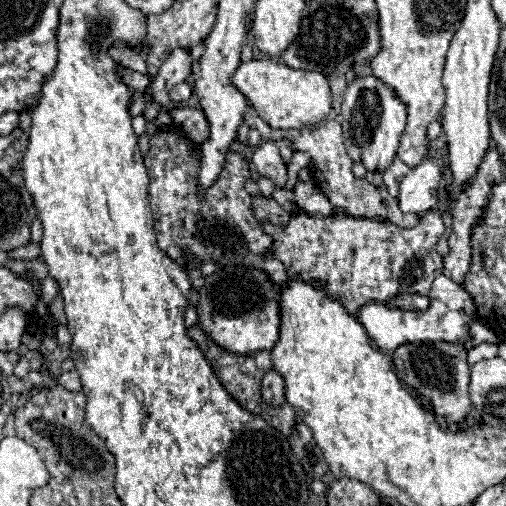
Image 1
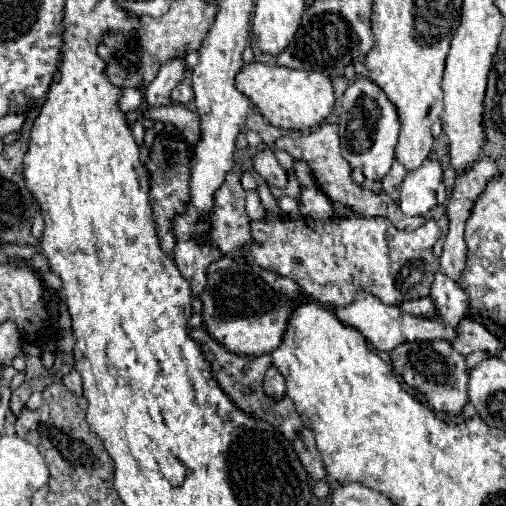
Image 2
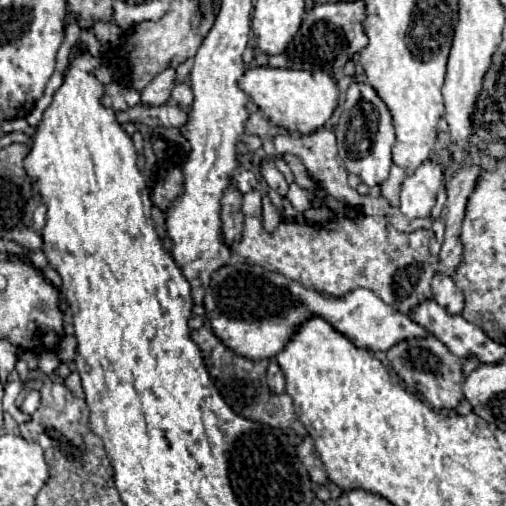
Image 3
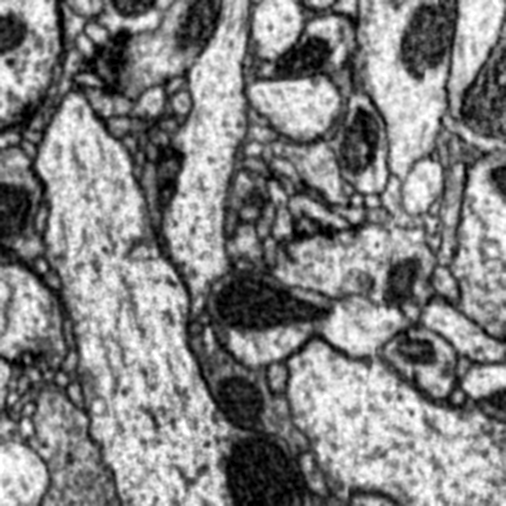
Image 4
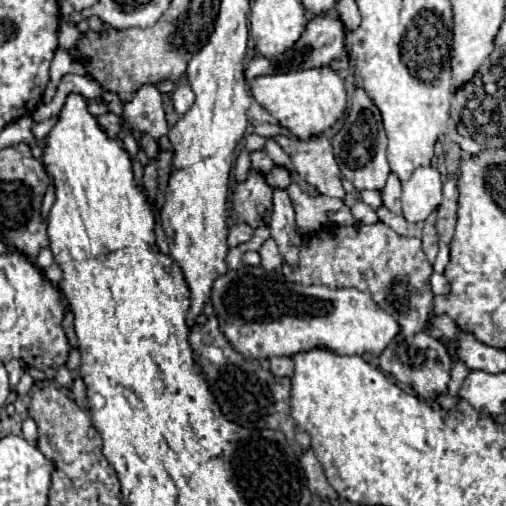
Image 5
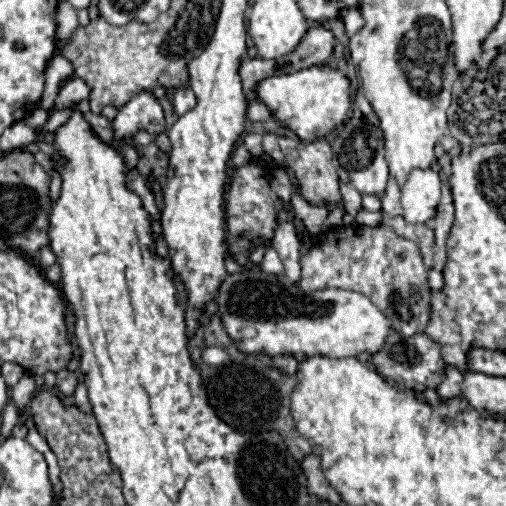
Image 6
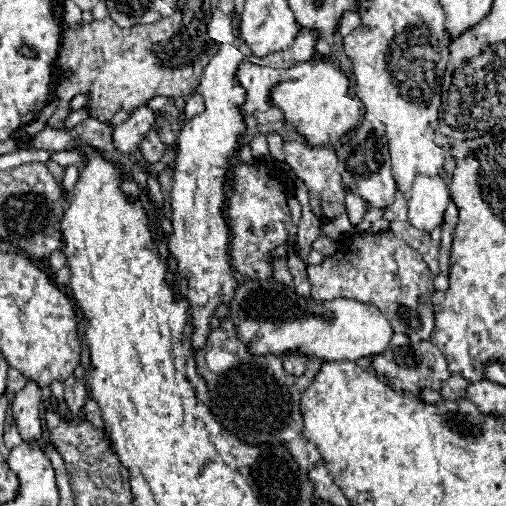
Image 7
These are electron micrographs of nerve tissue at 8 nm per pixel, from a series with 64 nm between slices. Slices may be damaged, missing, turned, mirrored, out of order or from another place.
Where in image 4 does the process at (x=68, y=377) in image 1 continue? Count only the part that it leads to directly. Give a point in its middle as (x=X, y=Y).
(x=75, y=393)

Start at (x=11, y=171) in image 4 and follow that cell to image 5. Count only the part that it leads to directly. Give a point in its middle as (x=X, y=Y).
(x=4, y=199)

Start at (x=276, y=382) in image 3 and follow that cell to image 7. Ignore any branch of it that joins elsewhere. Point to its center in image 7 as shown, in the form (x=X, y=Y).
(x=294, y=364)

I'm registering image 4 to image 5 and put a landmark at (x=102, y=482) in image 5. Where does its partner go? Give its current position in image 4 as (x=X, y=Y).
(x=101, y=488)

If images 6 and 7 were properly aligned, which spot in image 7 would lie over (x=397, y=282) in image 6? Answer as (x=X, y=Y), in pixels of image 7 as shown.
(x=404, y=287)

